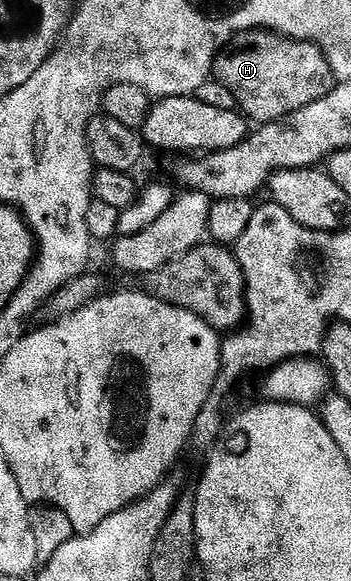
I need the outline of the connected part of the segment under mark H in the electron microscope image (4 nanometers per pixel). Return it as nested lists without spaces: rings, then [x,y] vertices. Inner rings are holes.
[[[248,29],[246,33],[237,34],[227,48],[217,54],[215,80],[235,95],[237,109],[253,123],[283,119],[291,115],[291,111],[299,111],[299,107],[307,107],[307,103],[323,99],[323,95],[331,92],[335,84],[331,63],[327,63],[327,55],[322,49],[310,41],[297,41],[267,29]]]

